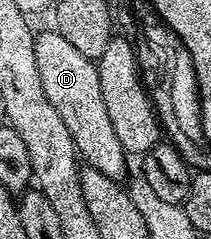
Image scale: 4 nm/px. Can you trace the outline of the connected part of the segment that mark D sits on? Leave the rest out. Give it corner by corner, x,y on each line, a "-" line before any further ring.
56,29
38,32
34,41
34,55
37,71
41,78
41,87
56,107
61,121
74,139
74,145
82,160
103,175
120,180
128,161
127,154
117,139
117,133
110,122
105,99
101,93
99,69
92,61
77,49

